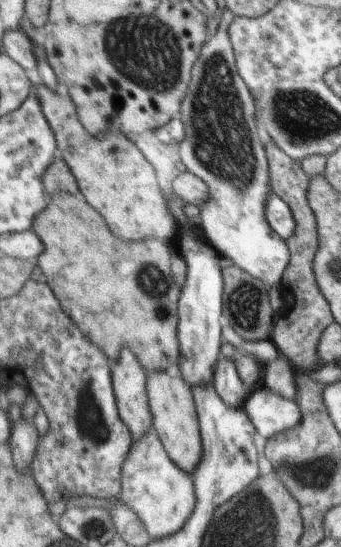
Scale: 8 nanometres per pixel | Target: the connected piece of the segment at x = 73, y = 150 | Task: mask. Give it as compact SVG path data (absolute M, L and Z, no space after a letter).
M44 83L36 87L44 115L58 137L59 155L78 179L83 198L104 217L110 229L130 241L146 237L158 237L162 241L174 239L176 221L168 211L156 171L144 153L118 131L106 131L102 137L94 137L80 120L77 105L70 95L60 95Z

